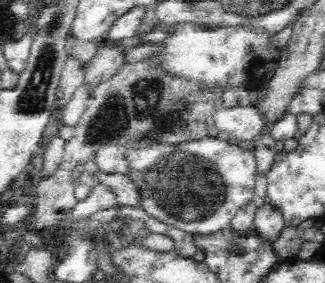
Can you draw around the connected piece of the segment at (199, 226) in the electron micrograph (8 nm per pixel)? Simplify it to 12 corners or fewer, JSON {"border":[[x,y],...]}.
{"border":[[236,142],[135,146],[142,209],[171,227],[227,227],[251,201]]}

